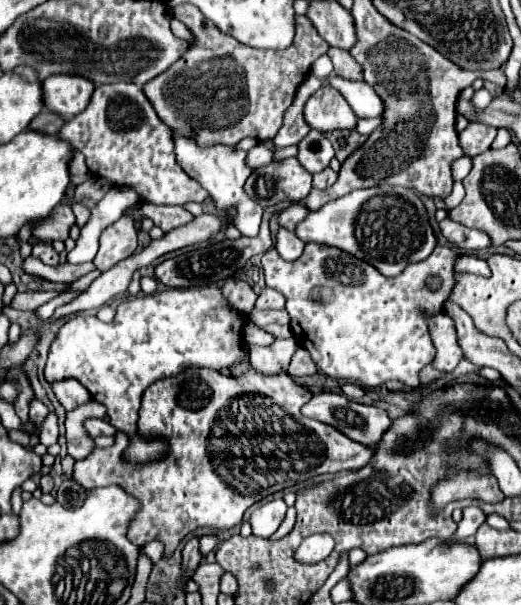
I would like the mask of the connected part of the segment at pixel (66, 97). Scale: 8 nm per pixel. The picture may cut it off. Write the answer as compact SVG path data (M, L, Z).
M51 75L43 81L45 109L63 117L75 117L91 101L95 83L81 75Z

